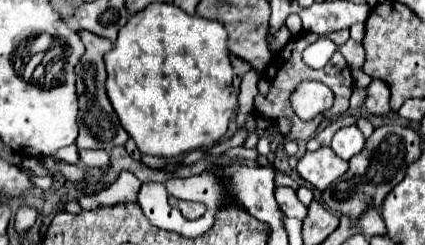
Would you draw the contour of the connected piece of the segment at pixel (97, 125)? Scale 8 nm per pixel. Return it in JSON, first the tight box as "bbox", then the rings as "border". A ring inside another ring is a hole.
{"bbox":[75,30,127,150],"border":[[[79,30],[77,32],[79,38],[85,44],[85,54],[81,56],[81,60],[75,66],[75,74],[77,74],[77,96],[79,96],[79,136],[75,140],[75,146],[79,150],[93,150],[93,148],[103,148],[103,150],[111,150],[113,146],[123,146],[127,142],[127,134],[121,128],[117,114],[105,94],[105,64],[103,64],[103,56],[113,48],[113,44],[107,38],[99,38],[87,30]]]}

